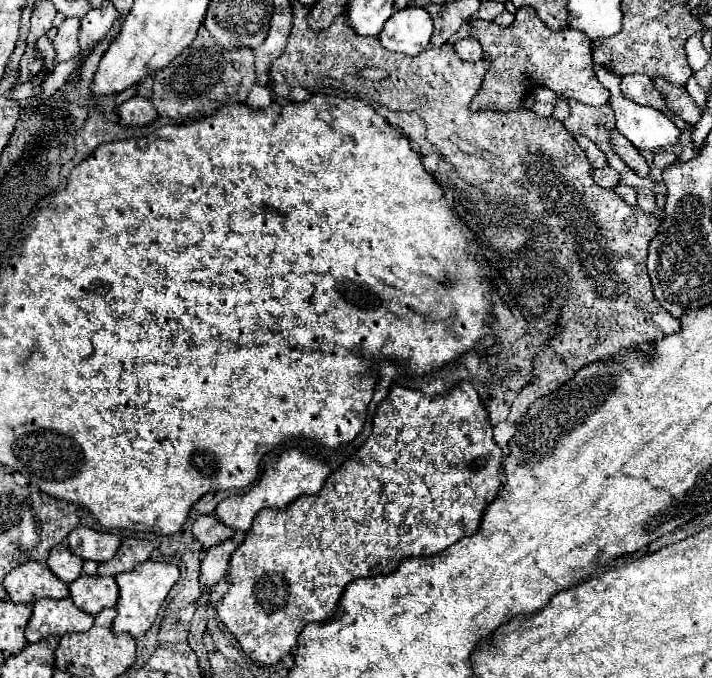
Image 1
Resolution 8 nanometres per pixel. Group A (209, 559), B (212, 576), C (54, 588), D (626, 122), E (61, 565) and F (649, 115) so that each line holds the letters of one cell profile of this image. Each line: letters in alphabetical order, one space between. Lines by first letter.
A B
C
D F
E

